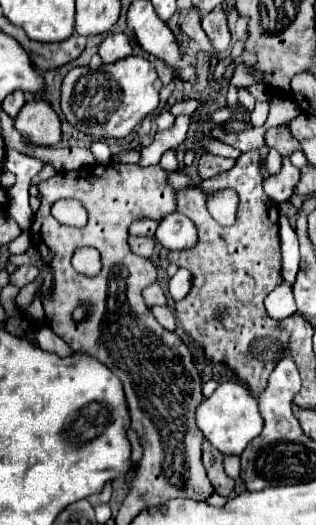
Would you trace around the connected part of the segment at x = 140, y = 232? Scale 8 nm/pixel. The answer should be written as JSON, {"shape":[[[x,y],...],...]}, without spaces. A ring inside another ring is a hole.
{"shape":[[[138,218],[132,222],[130,226],[130,234],[132,236],[152,236],[158,228],[158,220],[152,218]]]}

